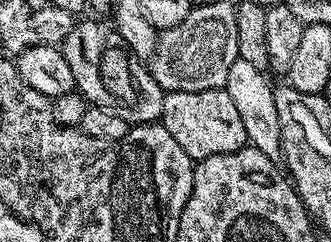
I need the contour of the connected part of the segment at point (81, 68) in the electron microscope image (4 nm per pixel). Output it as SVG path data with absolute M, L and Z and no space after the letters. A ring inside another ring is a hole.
M96 20L73 23L70 34L64 39L62 51L66 66L70 66L70 74L74 74L75 91L91 107L111 112L124 120L125 125L157 123L164 105L164 89L154 82L151 71L139 72L132 68L133 57L128 48L114 38L109 25L105 24L99 24Z

